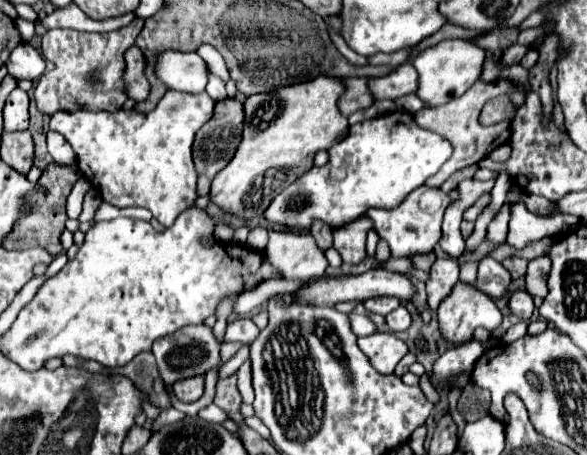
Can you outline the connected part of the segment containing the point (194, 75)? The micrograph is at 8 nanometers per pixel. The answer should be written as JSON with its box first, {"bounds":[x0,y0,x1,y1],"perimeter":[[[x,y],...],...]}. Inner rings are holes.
{"bounds":[155,51,207,93],"perimeter":[[[165,51],[157,61],[155,73],[169,89],[185,93],[203,93],[207,85],[207,65],[197,53]]]}

